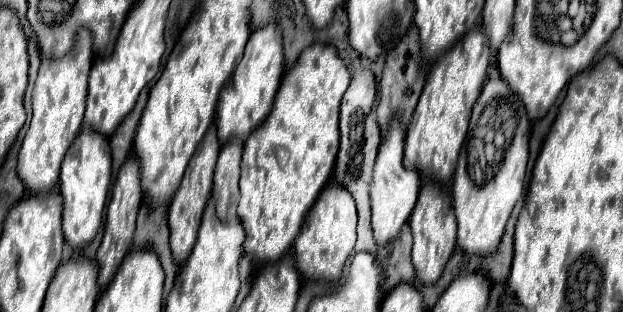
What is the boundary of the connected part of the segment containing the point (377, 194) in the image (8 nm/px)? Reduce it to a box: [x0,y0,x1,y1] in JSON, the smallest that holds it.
[369,120,421,246]

